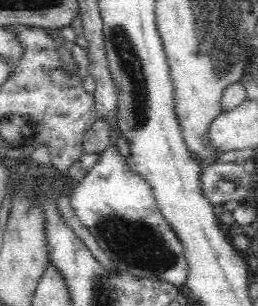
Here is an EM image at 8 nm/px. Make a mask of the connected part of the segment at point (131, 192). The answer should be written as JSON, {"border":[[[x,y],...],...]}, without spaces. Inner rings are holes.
{"border":[[[118,125],[110,130],[110,136],[109,146],[101,152],[101,158],[89,171],[84,172],[83,178],[71,188],[71,208],[79,222],[91,231],[99,248],[113,260],[119,271],[127,271],[146,279],[159,279],[180,288],[186,284],[188,276],[188,262],[181,243],[158,209],[149,183],[133,171],[127,165],[126,158],[117,151],[117,143],[121,140]]]}

